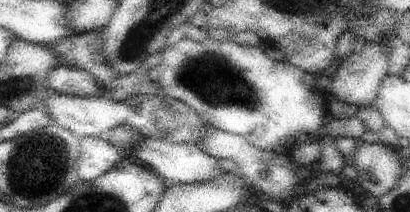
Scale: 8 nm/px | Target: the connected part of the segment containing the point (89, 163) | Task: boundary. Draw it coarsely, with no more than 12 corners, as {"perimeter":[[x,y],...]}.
{"perimeter":[[107,137],[80,139],[79,176],[92,181],[122,159]]}

